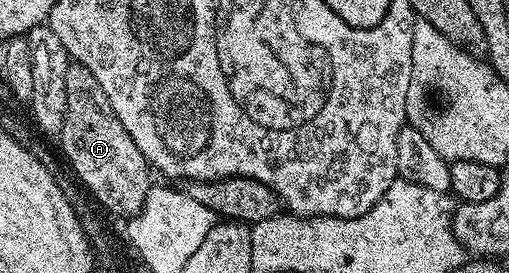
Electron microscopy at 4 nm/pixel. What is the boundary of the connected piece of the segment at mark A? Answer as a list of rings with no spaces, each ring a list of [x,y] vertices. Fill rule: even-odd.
[[[71,63],[68,67],[64,87],[66,114],[62,120],[60,153],[65,164],[80,182],[82,189],[108,212],[125,215],[141,212],[152,186],[152,169],[147,165],[132,135],[124,131],[124,123],[120,123],[116,111],[112,111],[108,95],[104,95],[104,87],[96,83],[96,75],[92,75],[88,67],[77,63]]]

